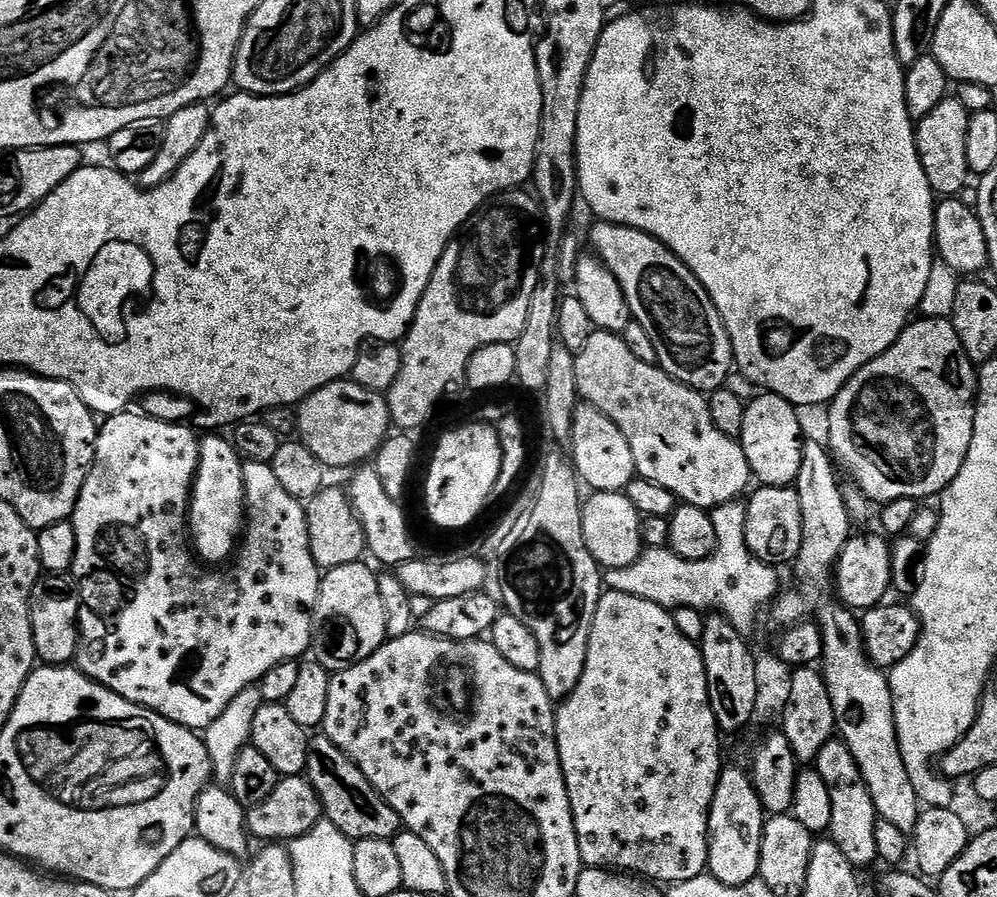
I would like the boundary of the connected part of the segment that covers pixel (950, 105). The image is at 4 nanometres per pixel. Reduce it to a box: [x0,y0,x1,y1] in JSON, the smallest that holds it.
[915,94,970,197]

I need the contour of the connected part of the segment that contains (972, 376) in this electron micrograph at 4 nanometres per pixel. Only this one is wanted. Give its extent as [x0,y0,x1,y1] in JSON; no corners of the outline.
[828,318,978,502]

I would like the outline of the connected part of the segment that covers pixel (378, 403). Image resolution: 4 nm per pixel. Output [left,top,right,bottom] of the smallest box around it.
[296,378,389,469]

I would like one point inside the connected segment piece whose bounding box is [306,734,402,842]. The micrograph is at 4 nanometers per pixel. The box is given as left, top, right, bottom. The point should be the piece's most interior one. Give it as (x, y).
(350, 804)

